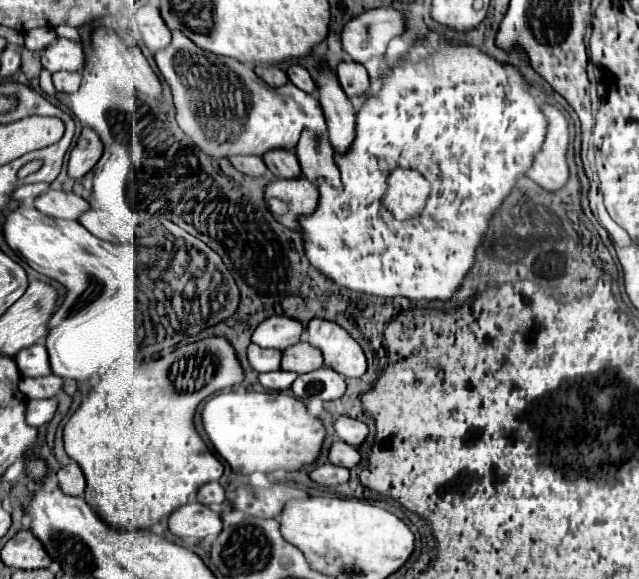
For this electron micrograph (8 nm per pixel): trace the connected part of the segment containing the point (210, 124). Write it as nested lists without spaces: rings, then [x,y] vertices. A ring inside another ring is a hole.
[[[172,31],[172,43],[158,51],[154,59],[172,89],[180,129],[212,157],[264,155],[270,149],[294,149],[304,127],[318,137],[326,135],[322,107],[312,95],[292,83],[272,89],[252,67],[232,57],[202,51],[182,31]]]

